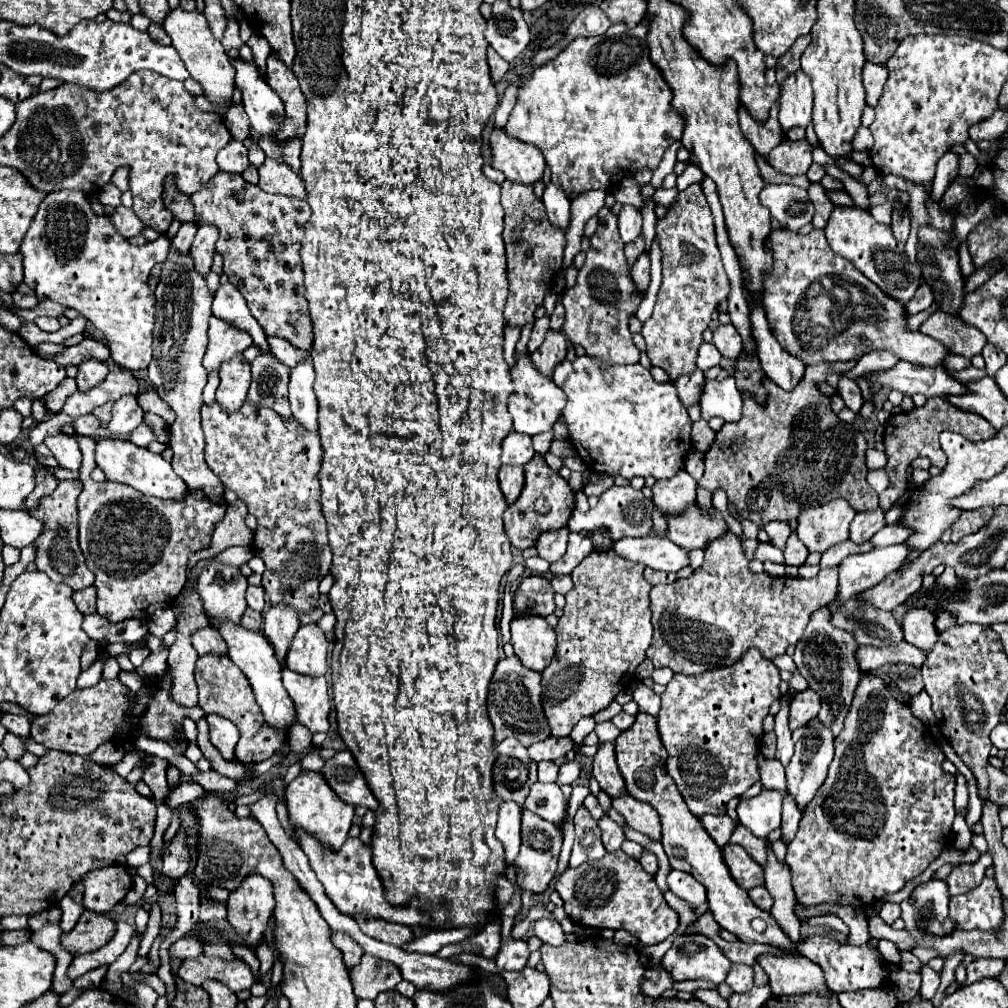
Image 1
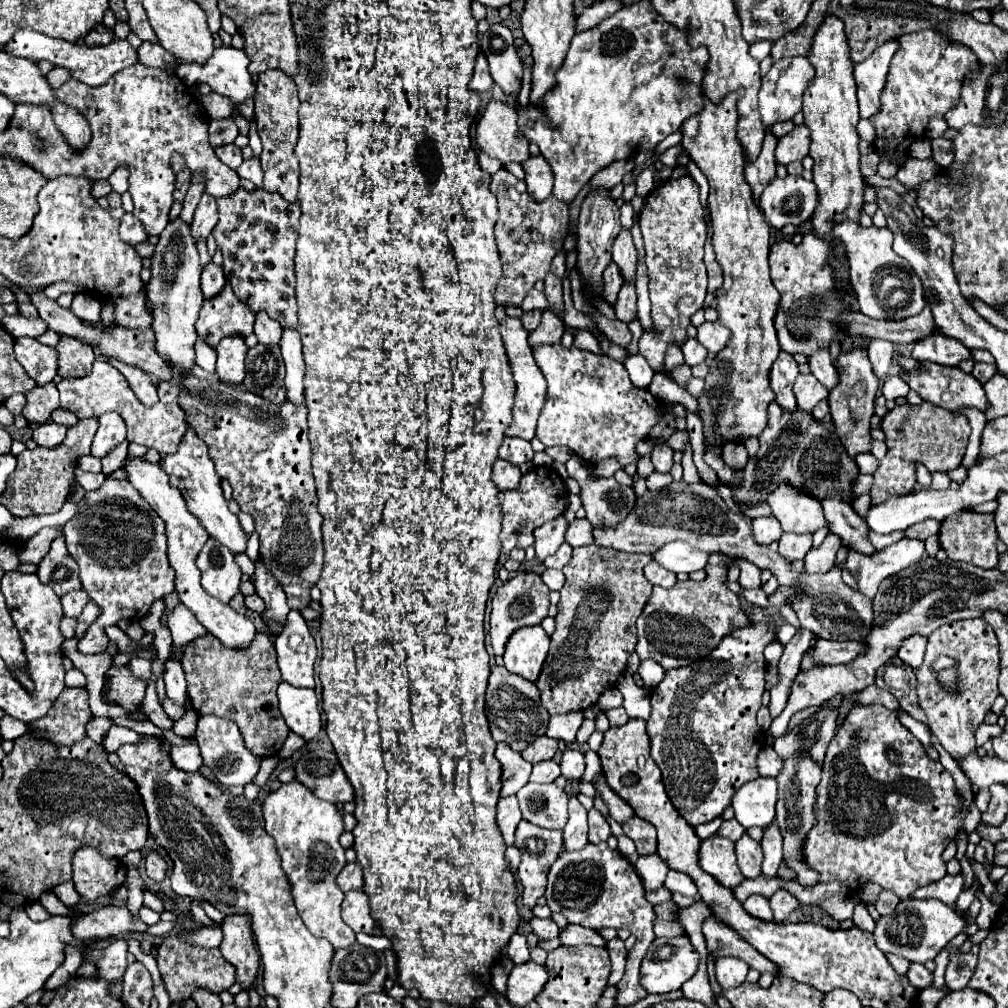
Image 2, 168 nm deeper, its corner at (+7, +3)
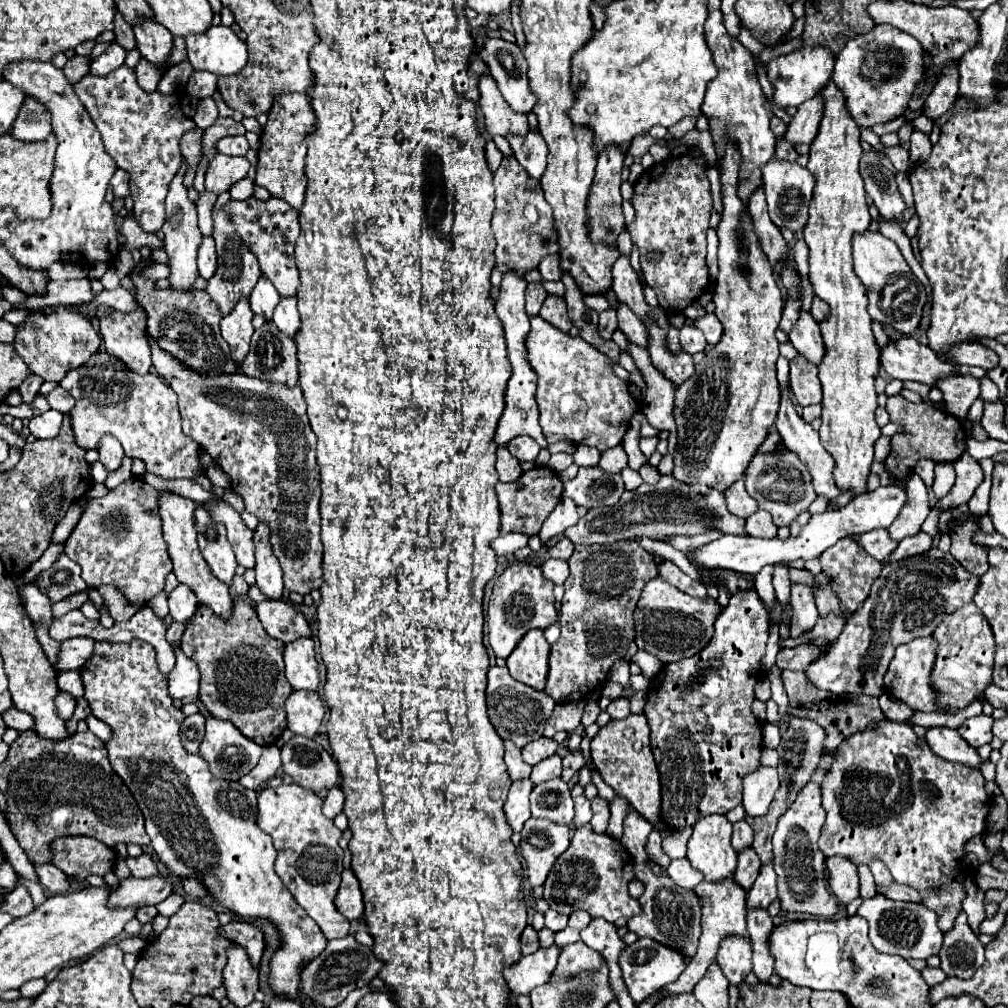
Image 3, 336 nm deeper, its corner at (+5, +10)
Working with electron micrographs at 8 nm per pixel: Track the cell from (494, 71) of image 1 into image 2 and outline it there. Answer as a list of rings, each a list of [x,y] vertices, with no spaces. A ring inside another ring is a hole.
[[[483,52],[477,56],[477,64],[475,64],[475,74],[473,74],[473,84],[471,88],[475,92],[487,92],[493,86],[493,78],[489,74],[489,64],[487,58],[483,56]]]

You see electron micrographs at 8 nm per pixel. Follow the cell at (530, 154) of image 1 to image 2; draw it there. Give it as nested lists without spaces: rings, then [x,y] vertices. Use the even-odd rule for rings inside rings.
[[[491,100],[477,122],[477,146],[501,164],[529,160],[529,142],[517,128],[517,114],[507,104]]]

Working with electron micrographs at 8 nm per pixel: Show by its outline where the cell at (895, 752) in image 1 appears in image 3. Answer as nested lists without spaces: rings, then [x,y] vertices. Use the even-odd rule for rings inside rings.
[[[883,719],[877,729],[867,729],[863,733],[857,733],[855,737],[849,737],[841,747],[839,747],[839,757],[833,759],[833,765],[831,765],[831,771],[823,777],[823,785],[821,785],[821,797],[823,797],[823,809],[827,811],[827,821],[823,825],[823,831],[821,831],[821,837],[819,837],[819,849],[823,851],[825,857],[831,857],[831,855],[841,855],[841,857],[851,857],[851,861],[855,863],[867,863],[871,861],[873,857],[879,857],[891,871],[893,875],[893,881],[901,883],[901,885],[909,885],[913,889],[919,889],[919,895],[921,895],[921,903],[929,909],[933,909],[937,915],[939,915],[939,929],[943,933],[951,931],[955,919],[959,917],[959,913],[963,911],[961,903],[965,899],[965,887],[963,887],[963,881],[965,881],[965,843],[967,839],[975,837],[975,835],[983,835],[985,831],[985,823],[987,823],[987,815],[989,815],[989,809],[993,805],[993,797],[985,791],[985,781],[983,781],[983,775],[978,769],[970,768],[965,765],[943,761],[941,757],[935,757],[935,753],[931,753],[931,749],[927,749],[927,741],[923,741],[921,737],[917,737],[911,729],[911,725],[907,723],[893,723],[889,719]]]

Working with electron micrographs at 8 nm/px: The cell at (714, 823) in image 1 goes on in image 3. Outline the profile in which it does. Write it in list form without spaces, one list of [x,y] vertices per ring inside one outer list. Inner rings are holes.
[[[737,821],[733,825],[733,839],[731,839],[731,845],[735,851],[745,851],[747,847],[751,847],[753,843],[753,829],[751,825],[747,825],[747,821]]]

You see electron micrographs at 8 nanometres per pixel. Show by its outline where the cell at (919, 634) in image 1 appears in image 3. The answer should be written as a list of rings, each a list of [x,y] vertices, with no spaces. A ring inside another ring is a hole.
[[[919,637],[905,645],[899,645],[885,675],[885,691],[891,697],[903,701],[913,711],[925,711],[925,713],[939,711],[939,705],[935,701],[935,689],[931,687],[931,671],[935,667],[935,657],[937,657],[935,651],[937,651],[937,641],[933,637]]]

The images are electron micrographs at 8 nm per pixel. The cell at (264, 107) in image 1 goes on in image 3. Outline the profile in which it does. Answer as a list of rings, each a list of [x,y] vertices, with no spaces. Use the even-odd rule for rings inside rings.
[[[211,25],[205,33],[185,37],[185,43],[189,63],[197,71],[229,77],[247,63],[247,45],[225,25]]]

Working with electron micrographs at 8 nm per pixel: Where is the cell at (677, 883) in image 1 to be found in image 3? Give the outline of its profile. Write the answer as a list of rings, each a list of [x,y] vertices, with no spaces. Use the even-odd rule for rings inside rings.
[[[687,859],[671,861],[671,865],[667,867],[667,875],[683,889],[695,889],[703,881],[703,873],[693,869]]]

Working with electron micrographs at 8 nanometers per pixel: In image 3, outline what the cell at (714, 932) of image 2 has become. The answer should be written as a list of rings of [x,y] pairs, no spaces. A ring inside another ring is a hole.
[[[727,877],[723,881],[717,881],[717,883],[701,881],[693,891],[703,901],[703,909],[701,909],[703,935],[699,939],[699,949],[697,949],[693,961],[687,965],[687,969],[679,975],[679,979],[673,981],[671,985],[665,985],[659,991],[659,999],[667,999],[667,997],[673,997],[673,995],[679,995],[679,993],[691,993],[693,987],[697,985],[697,981],[705,975],[709,963],[715,959],[717,949],[719,949],[719,941],[723,941],[723,937],[727,937],[727,935],[747,935],[747,927],[745,927],[745,915],[747,915],[745,889],[741,889],[735,883],[733,877]]]

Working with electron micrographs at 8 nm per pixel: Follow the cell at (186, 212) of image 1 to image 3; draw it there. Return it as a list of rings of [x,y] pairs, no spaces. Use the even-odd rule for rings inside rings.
[[[195,127],[191,131],[187,131],[181,137],[181,155],[187,159],[187,173],[185,173],[185,185],[191,187],[193,179],[195,179],[195,169],[197,163],[201,159],[201,139],[203,139],[203,129]]]

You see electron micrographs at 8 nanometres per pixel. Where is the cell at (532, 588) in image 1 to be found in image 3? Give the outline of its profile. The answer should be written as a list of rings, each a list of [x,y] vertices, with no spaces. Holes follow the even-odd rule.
[[[519,561],[511,563],[497,577],[489,599],[487,623],[489,623],[489,645],[493,653],[497,657],[507,659],[527,631],[531,629],[545,631],[547,627],[551,627],[559,619],[559,613],[553,603],[555,603],[553,583],[543,575],[541,567],[531,563],[519,563]]]

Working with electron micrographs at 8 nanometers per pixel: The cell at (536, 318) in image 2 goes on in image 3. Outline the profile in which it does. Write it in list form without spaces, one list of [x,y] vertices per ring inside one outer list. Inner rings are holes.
[[[529,283],[525,289],[525,305],[527,305],[527,315],[533,317],[539,313],[543,301],[547,297],[547,291],[543,289],[541,283]]]

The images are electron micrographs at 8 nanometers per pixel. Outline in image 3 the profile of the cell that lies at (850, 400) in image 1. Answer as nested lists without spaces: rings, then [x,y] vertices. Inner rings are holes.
[[[801,309],[799,321],[795,323],[793,331],[789,333],[789,339],[791,339],[793,347],[801,355],[805,355],[809,361],[813,361],[815,365],[819,363],[819,357],[823,357],[823,343],[821,343],[823,339],[819,333],[819,325],[805,309]]]

